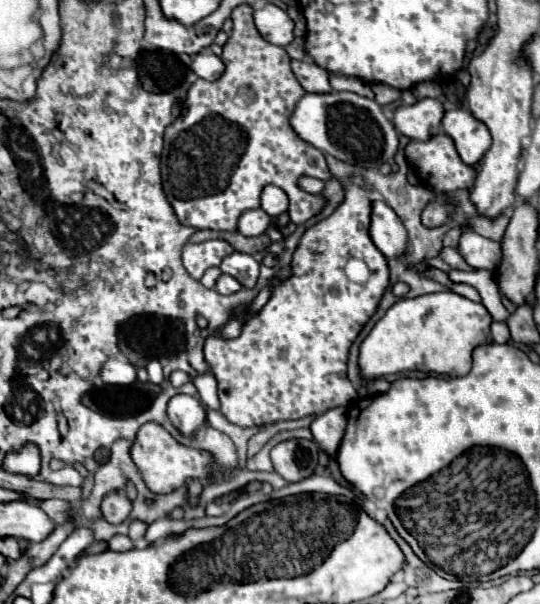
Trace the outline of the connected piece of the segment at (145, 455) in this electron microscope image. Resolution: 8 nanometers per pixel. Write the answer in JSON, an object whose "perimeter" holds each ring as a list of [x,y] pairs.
{"perimeter":[[[145,423],[139,433],[137,441],[131,447],[131,457],[145,481],[145,485],[153,493],[171,493],[179,489],[187,479],[193,479],[195,483],[205,485],[207,477],[213,473],[213,459],[205,451],[189,449],[181,443],[177,443],[161,425],[157,423]]]}

